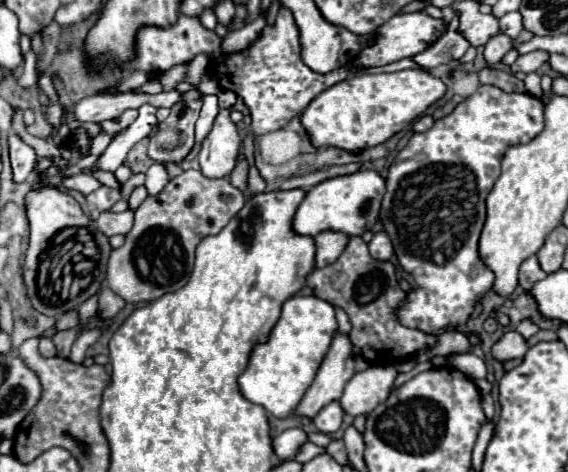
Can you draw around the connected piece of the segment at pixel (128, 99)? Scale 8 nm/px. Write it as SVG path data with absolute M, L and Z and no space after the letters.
M120 92L120 94L96 94L80 100L74 106L74 114L80 122L104 122L118 120L120 114L128 108L140 108L142 104L152 104L156 108L170 108L180 100L180 92L160 92L160 94L144 94L144 92Z

